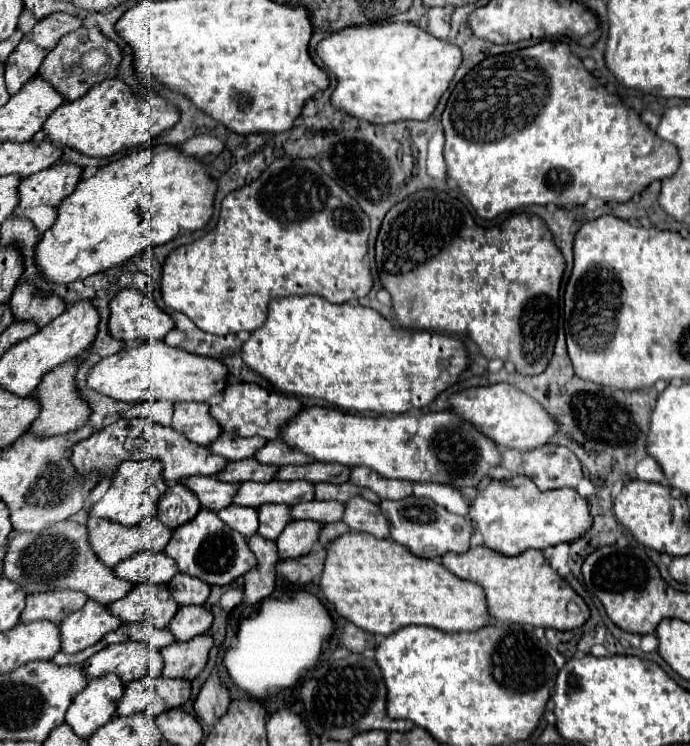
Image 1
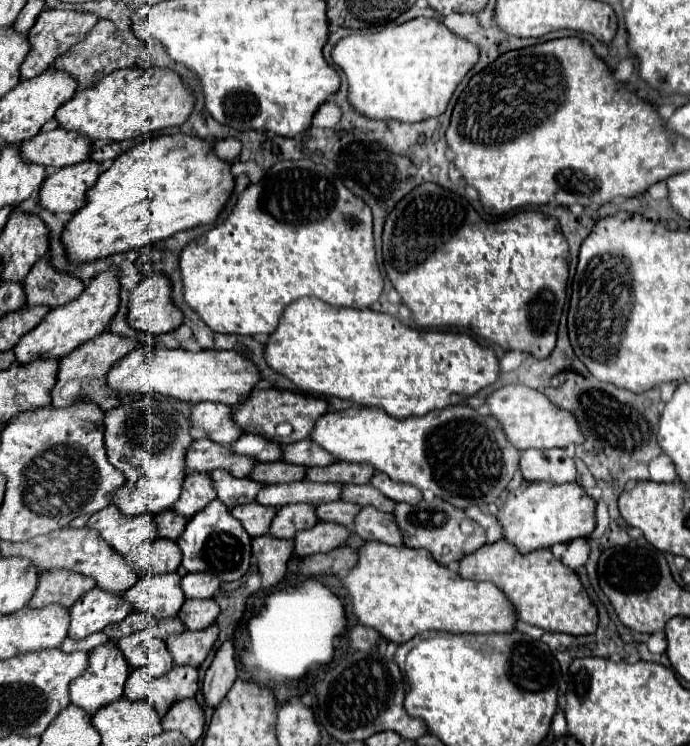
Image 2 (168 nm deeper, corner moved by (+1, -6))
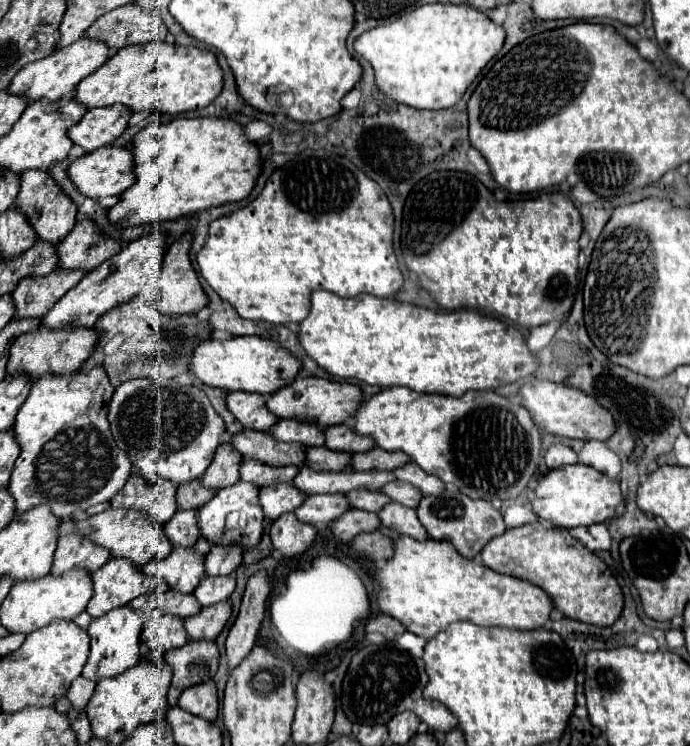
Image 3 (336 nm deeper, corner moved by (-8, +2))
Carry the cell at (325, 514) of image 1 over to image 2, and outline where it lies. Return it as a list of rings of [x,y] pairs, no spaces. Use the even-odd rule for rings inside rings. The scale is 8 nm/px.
[[[333,501],[333,503],[323,503],[315,507],[315,515],[319,521],[331,521],[343,527],[353,527],[353,519],[359,513],[359,505],[355,503],[345,503],[345,501]]]

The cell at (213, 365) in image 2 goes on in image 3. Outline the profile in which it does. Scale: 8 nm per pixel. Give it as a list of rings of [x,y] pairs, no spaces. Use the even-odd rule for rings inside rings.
[[[256,335],[232,337],[228,341],[204,341],[196,345],[190,357],[190,373],[194,373],[202,383],[226,391],[250,391],[260,395],[272,395],[274,391],[292,383],[300,367],[300,359],[284,349],[280,343]]]

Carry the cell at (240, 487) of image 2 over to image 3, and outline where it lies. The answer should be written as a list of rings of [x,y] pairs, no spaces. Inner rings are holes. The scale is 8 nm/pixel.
[[[244,461],[240,467],[240,479],[242,481],[250,481],[256,483],[260,487],[272,485],[272,483],[282,483],[282,481],[292,481],[298,473],[298,467],[288,465],[288,467],[280,467],[280,469],[272,469],[272,465],[264,465],[262,461]]]

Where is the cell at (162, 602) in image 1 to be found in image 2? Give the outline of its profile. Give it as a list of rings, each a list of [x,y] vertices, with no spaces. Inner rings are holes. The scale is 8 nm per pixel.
[[[177,573],[167,575],[143,575],[127,593],[123,593],[123,601],[127,601],[133,609],[143,613],[151,613],[159,619],[175,617],[185,603],[185,595],[179,585]]]

